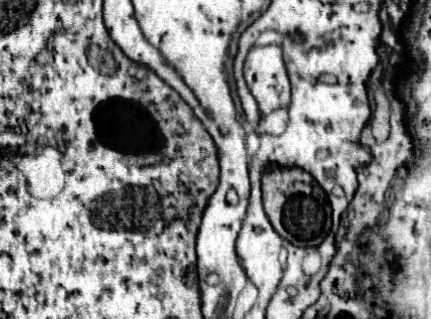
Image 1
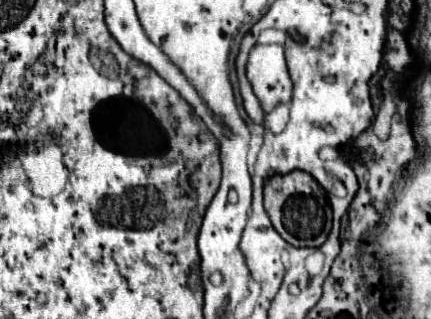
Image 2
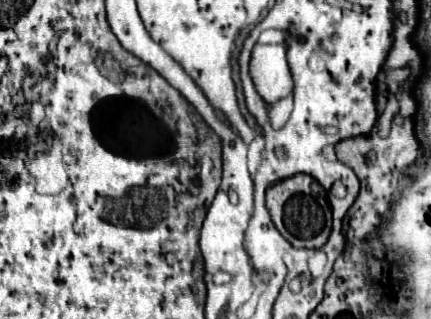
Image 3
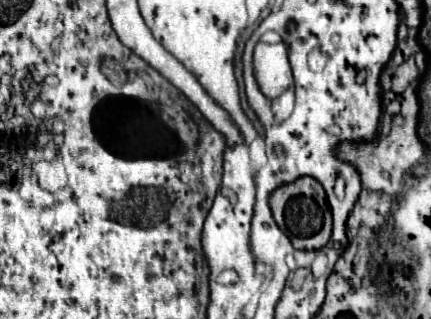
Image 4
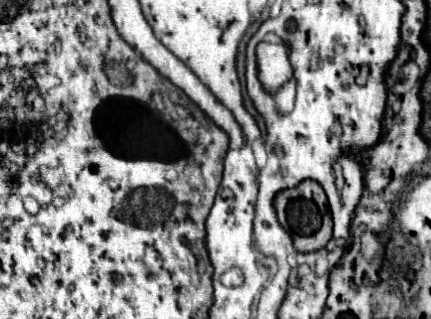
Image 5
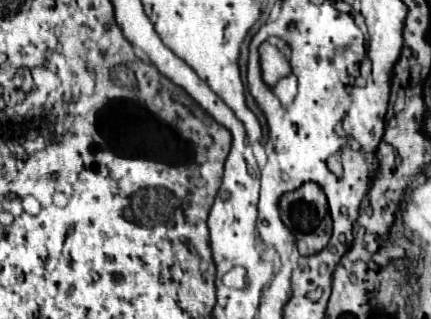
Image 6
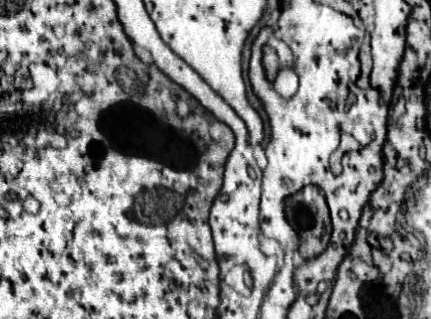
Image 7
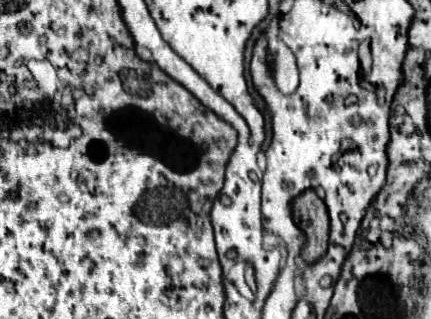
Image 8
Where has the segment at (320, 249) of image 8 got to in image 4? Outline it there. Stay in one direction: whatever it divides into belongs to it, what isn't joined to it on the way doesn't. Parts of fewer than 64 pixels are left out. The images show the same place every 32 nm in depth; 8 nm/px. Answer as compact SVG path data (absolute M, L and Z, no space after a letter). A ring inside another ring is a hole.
M300 178L294 184L280 186L270 196L270 206L274 212L274 220L290 236L292 246L298 250L316 250L324 248L332 236L332 212L326 200L324 188L314 178Z

